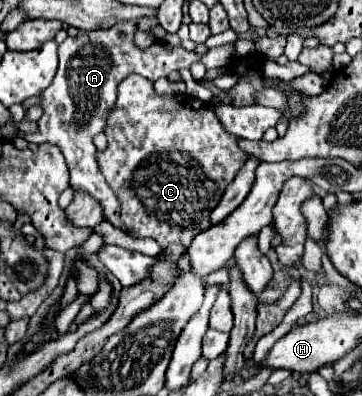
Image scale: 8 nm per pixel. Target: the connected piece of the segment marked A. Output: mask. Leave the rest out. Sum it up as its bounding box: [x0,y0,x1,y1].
[18,22,238,230]

